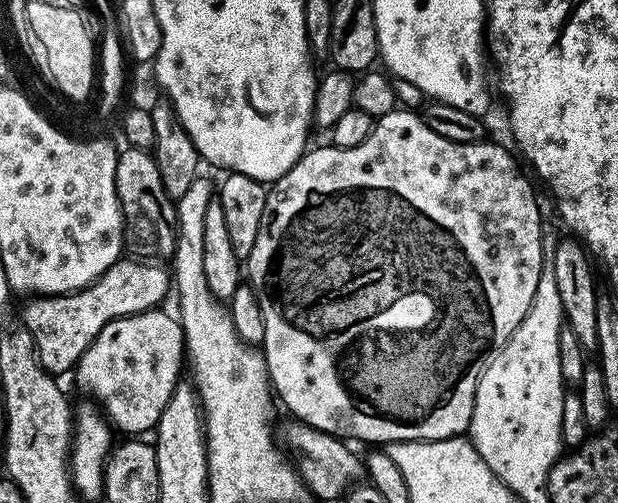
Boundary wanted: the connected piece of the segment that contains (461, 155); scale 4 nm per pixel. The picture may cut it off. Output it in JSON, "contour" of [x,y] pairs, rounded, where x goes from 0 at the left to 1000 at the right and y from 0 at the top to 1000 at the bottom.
{"contour":[[[641,217],[612,231],[605,239],[597,272],[584,280],[571,296],[558,296],[540,288],[498,298],[477,322],[474,336],[461,344],[443,364],[437,366],[432,398],[429,400],[429,423],[422,423],[422,455],[416,455],[416,479],[409,485],[409,503],[396,519],[398,561],[413,579],[416,598],[422,606],[422,630],[429,630],[429,670],[422,684],[426,714],[432,722],[432,750],[439,757],[443,783],[450,799],[464,807],[464,817],[485,841],[498,841],[506,853],[526,859],[528,865],[545,865],[557,877],[568,873],[589,873],[594,885],[625,885],[628,881],[649,881],[662,873],[733,873],[748,867],[762,847],[765,813],[769,811],[769,783],[775,753],[785,742],[785,734],[804,710],[804,702],[830,670],[837,646],[856,622],[862,606],[862,590],[869,583],[869,559],[875,551],[879,533],[879,463],[882,445],[872,429],[872,404],[866,398],[866,380],[859,364],[840,342],[833,316],[814,292],[801,284],[777,280],[772,284],[741,284],[727,280],[727,272],[714,272],[714,264],[701,264],[694,249],[688,249],[683,227],[665,217]]]}

